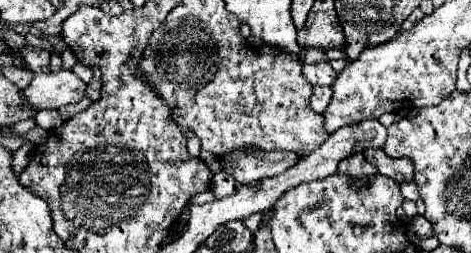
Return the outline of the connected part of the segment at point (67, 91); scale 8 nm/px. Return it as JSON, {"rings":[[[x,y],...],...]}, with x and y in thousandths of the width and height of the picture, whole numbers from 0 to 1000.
{"rings":[[[130,273],[125,289],[74,296],[49,375],[53,399],[79,431],[121,431],[168,407],[185,375],[185,328],[176,328],[155,281]]]}

